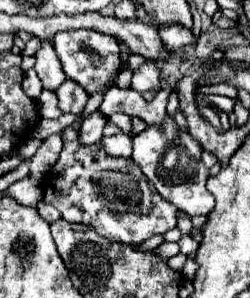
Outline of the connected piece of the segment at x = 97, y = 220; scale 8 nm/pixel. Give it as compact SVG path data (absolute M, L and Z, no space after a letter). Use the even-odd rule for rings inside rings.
M71 124L61 132L63 150L49 174L45 174L43 200L53 204L67 222L95 226L111 242L139 246L151 236L175 228L177 206L159 198L155 186L143 178L139 166L131 158L109 156L101 142L83 146L79 142L79 128L79 124Z

